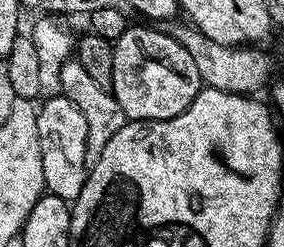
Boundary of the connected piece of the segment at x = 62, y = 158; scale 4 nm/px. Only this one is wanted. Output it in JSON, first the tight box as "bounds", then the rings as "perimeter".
{"bounds":[36,95,90,204],"perimeter":[[[58,95],[45,99],[39,105],[36,119],[38,120],[38,140],[42,148],[42,176],[45,191],[71,204],[82,192],[90,169],[86,116],[71,100],[64,95]]]}

